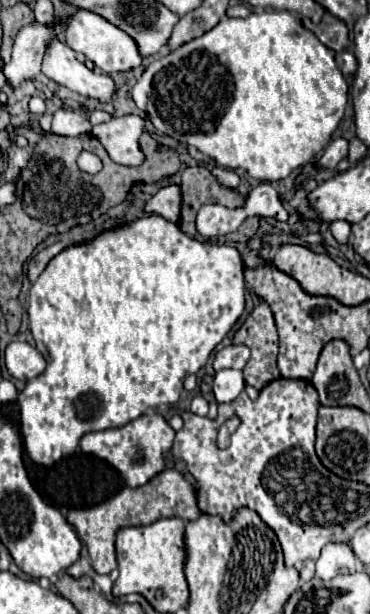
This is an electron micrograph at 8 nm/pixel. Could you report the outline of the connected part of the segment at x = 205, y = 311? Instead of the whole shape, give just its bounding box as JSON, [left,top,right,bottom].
[18,215,246,467]

